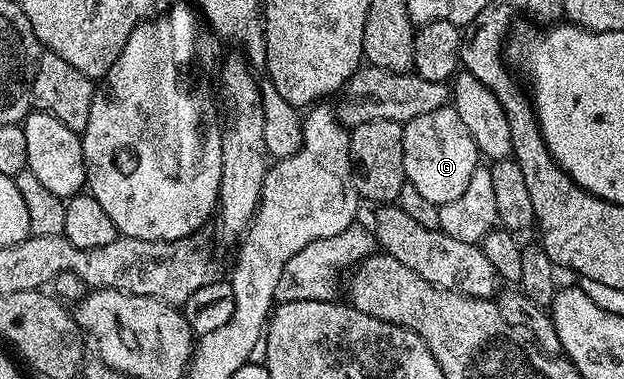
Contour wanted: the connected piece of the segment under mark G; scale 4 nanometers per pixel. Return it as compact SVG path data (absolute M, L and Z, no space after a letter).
M446 107L439 111L431 111L428 115L419 115L419 119L404 122L403 131L403 167L408 184L431 199L431 203L442 205L451 203L451 199L459 199L471 175L479 168L477 145L471 139L471 131L463 127L463 119L459 119L457 110Z

